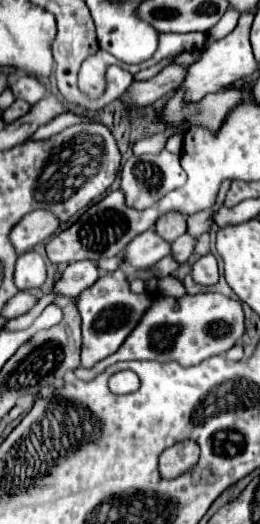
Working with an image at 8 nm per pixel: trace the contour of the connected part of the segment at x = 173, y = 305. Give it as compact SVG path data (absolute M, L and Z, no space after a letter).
M199 293L199 295L185 295L185 297L157 297L155 305L147 309L143 321L131 331L125 343L119 347L117 353L99 361L97 365L85 369L77 367L75 375L83 381L95 379L103 373L109 365L117 361L129 359L155 359L155 361L179 361L181 365L197 365L207 357L221 355L231 349L243 335L243 309L239 301L233 301L221 293Z

